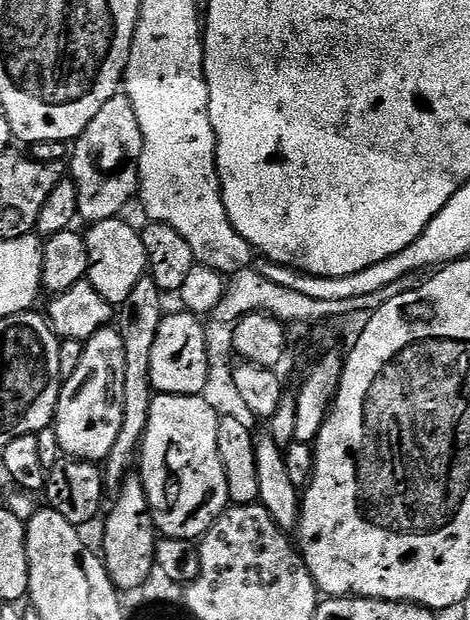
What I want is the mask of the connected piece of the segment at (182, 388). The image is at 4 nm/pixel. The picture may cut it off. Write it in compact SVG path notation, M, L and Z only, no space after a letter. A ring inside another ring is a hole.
M168 312L161 327L157 327L157 339L153 339L153 355L149 358L149 379L156 394L198 397L209 379L204 322L191 312L178 312Z

